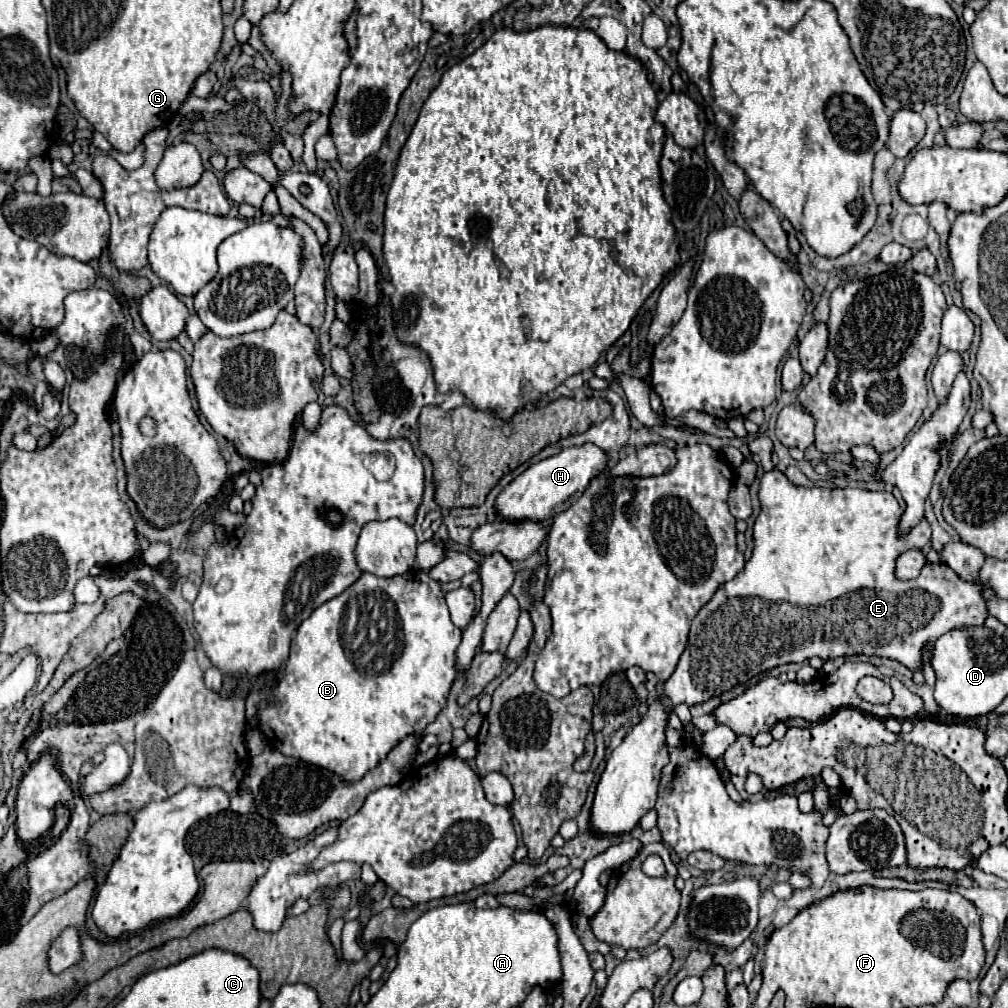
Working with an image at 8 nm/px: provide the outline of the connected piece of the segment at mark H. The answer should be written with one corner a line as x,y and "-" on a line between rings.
595,444
563,448
555,456
531,464
497,496
497,516
503,520
549,520
565,512
577,500
577,492
581,496
587,484
607,470
607,462
609,454

